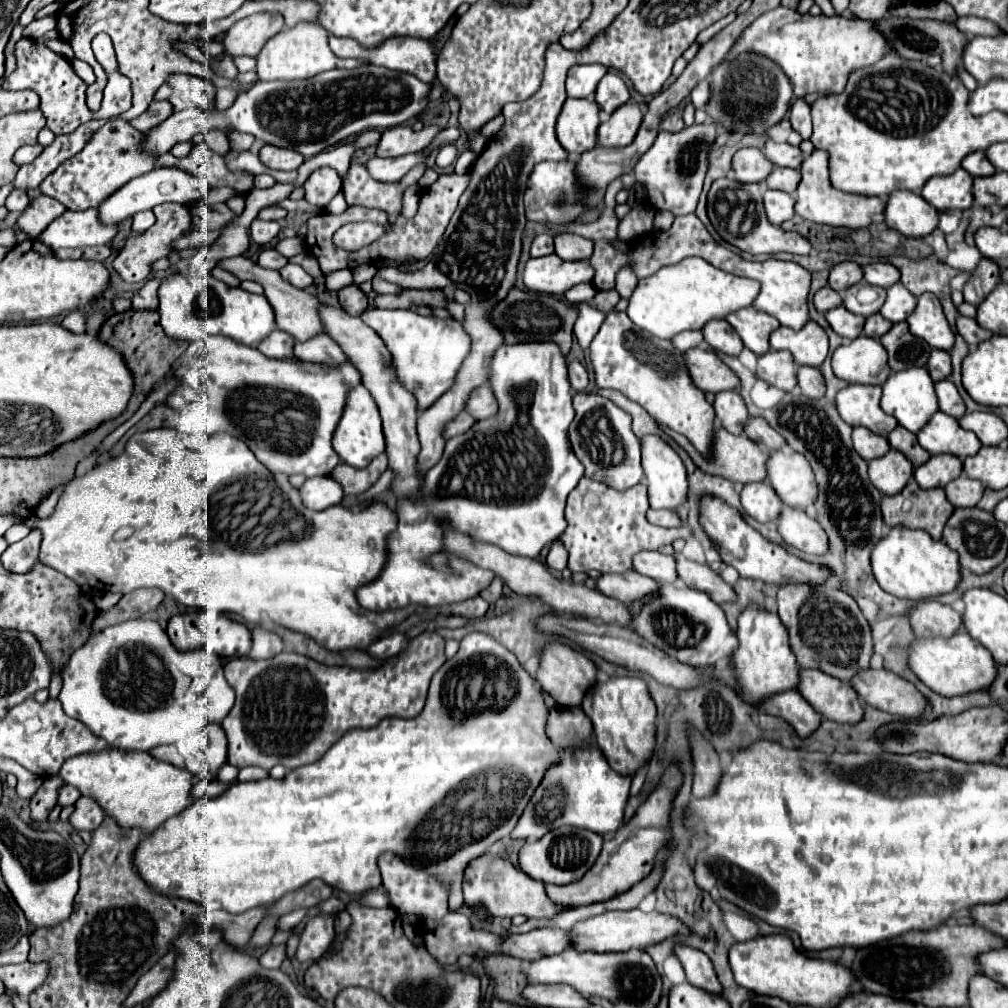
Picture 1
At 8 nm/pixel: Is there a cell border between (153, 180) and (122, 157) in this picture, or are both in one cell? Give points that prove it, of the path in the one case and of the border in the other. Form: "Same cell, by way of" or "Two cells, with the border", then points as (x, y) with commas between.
Two cells, with the border (98, 208), (110, 195), (113, 195), (128, 181), (131, 181), (134, 177), (145, 175), (155, 166)

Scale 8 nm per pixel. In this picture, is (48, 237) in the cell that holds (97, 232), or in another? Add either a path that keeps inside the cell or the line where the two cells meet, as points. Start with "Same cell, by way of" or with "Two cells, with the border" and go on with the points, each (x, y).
Same cell, by way of (82, 237)

